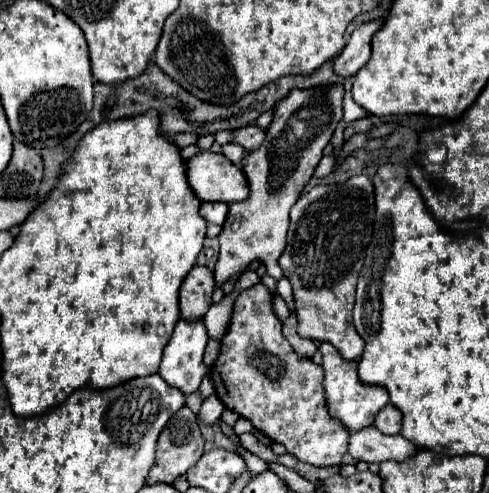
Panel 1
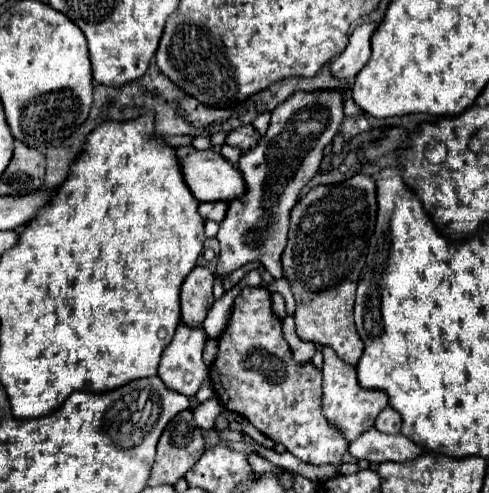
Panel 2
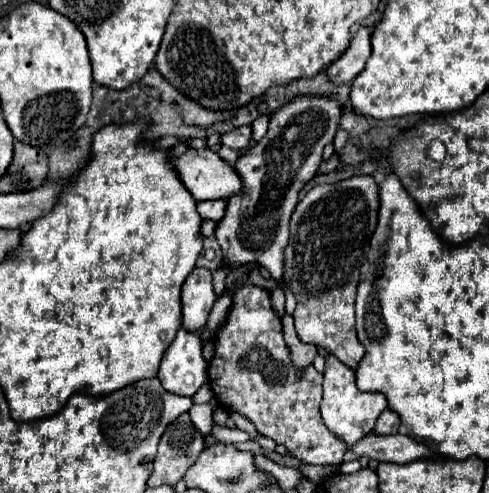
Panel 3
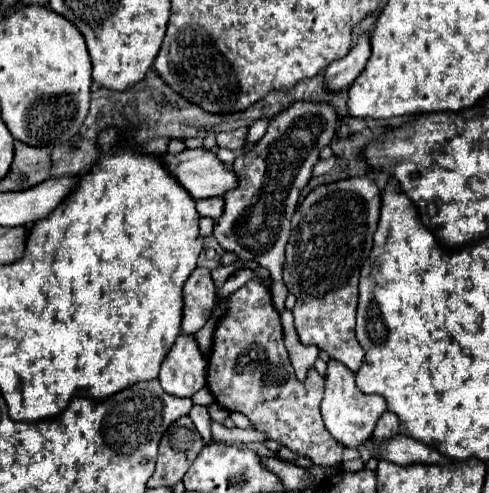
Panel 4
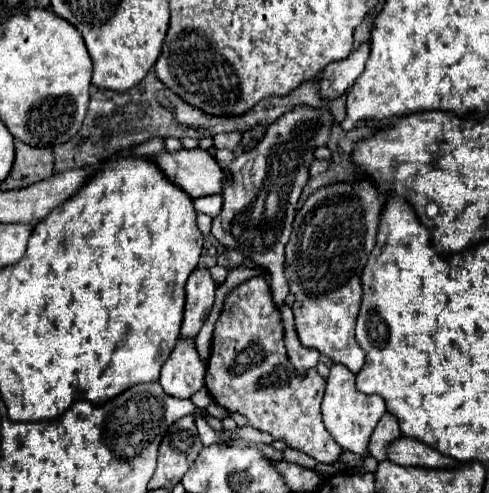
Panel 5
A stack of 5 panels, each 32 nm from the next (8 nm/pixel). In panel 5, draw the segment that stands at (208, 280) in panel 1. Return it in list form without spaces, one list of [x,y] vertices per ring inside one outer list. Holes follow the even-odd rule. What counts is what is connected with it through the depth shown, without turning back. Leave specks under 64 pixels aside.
[[[196,268],[186,282],[186,308],[182,320],[182,338],[194,338],[214,304],[216,284],[206,268]]]

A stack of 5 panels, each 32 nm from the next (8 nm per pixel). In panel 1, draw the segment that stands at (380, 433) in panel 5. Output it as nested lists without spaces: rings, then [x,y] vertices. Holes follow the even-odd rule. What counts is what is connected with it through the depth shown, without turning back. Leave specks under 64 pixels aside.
[[[386,404],[382,408],[382,412],[378,412],[376,418],[374,418],[374,426],[384,434],[398,434],[400,432],[400,424],[402,424],[400,410],[392,408],[392,404]]]

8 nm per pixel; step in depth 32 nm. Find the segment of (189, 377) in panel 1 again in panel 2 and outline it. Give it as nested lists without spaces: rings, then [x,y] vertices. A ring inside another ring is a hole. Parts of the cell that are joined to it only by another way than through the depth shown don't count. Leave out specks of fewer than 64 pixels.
[[[180,324],[176,328],[176,334],[164,350],[158,368],[158,376],[168,388],[190,396],[198,392],[202,380],[208,376],[208,366],[202,360],[206,340],[208,338],[202,326]]]

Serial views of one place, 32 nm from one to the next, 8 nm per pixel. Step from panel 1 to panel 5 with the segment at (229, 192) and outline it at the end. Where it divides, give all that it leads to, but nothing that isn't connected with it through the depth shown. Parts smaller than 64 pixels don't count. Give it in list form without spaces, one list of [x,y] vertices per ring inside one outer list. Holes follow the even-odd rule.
[[[202,148],[178,150],[174,154],[162,152],[154,154],[152,160],[158,162],[162,172],[194,200],[222,194],[224,184],[232,182],[218,160]]]

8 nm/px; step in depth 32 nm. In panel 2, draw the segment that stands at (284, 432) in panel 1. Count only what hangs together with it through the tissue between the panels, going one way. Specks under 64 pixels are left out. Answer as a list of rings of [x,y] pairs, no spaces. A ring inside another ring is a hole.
[[[264,286],[244,288],[240,296],[234,300],[232,316],[218,340],[218,356],[210,366],[210,380],[216,392],[216,398],[224,404],[226,410],[240,414],[250,420],[264,436],[274,442],[286,446],[290,454],[300,458],[302,462],[324,466],[324,464],[342,464],[342,456],[348,452],[348,440],[338,428],[332,428],[328,420],[324,420],[320,400],[322,400],[322,370],[312,362],[298,364],[288,342],[282,336],[282,324],[272,310],[270,292]]]

